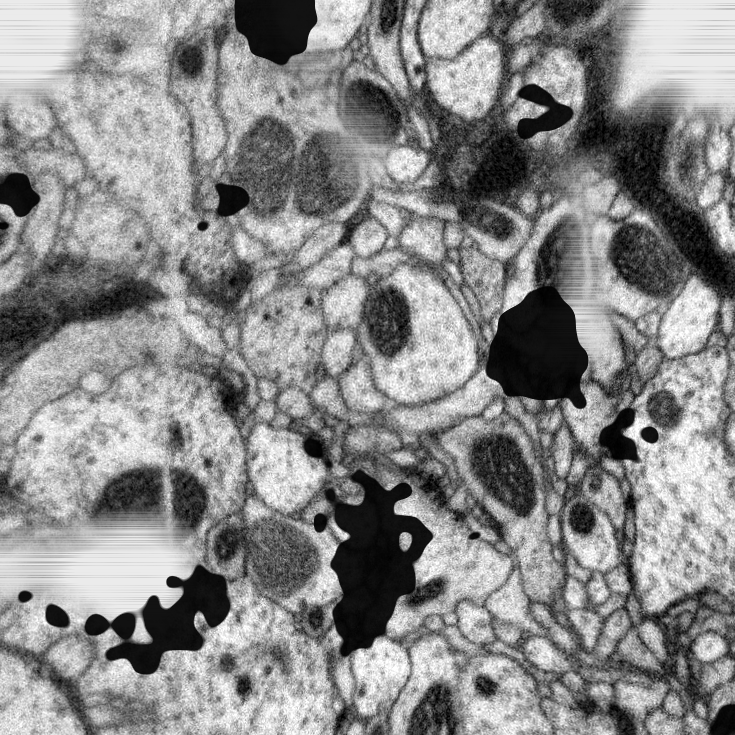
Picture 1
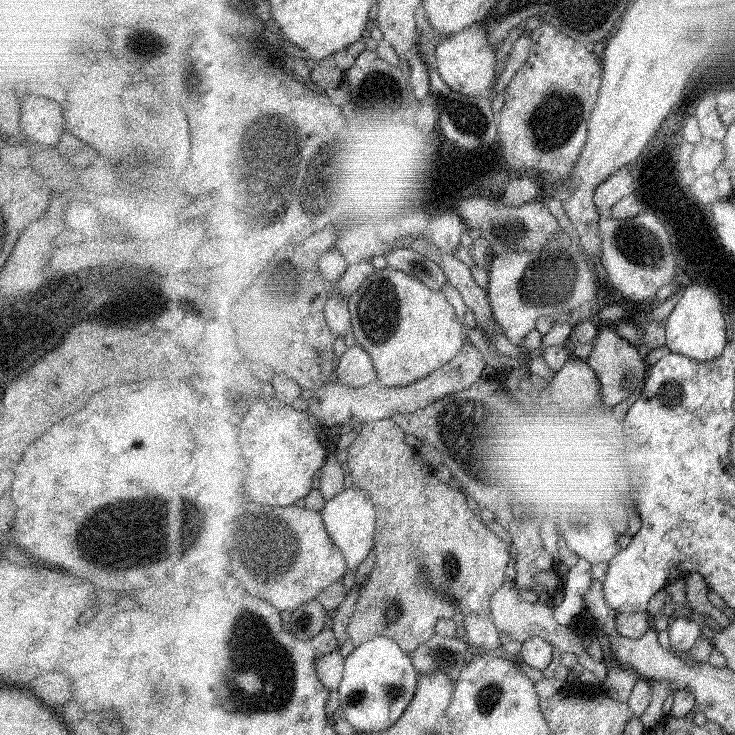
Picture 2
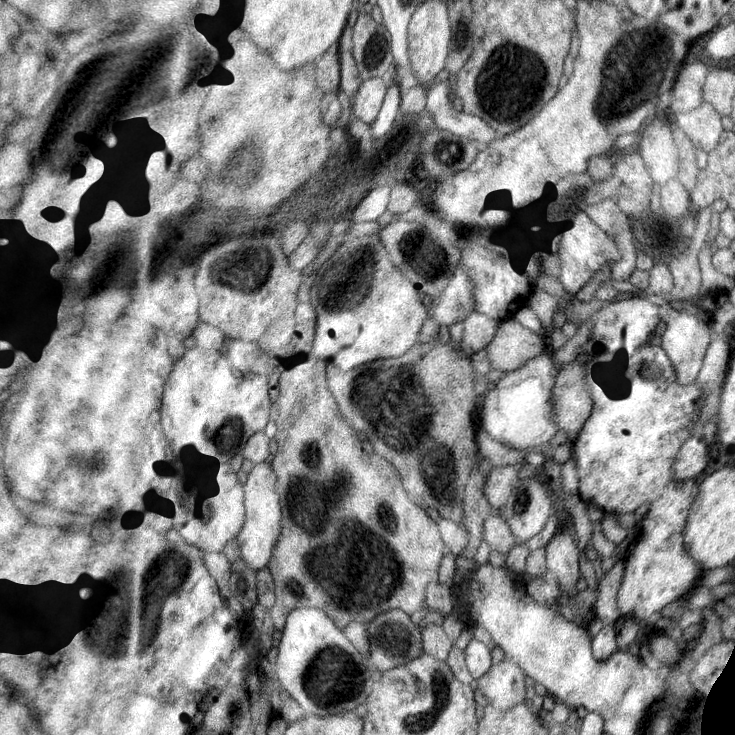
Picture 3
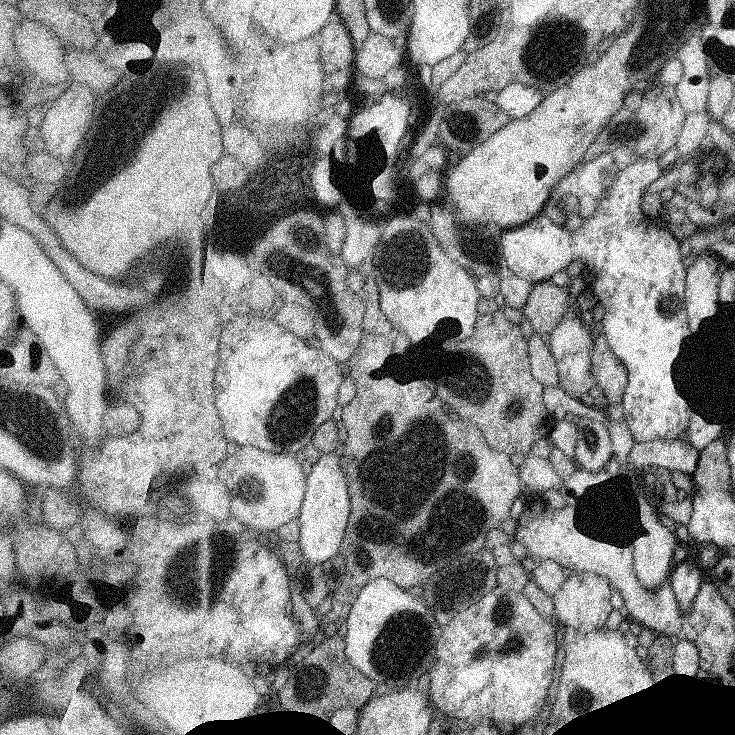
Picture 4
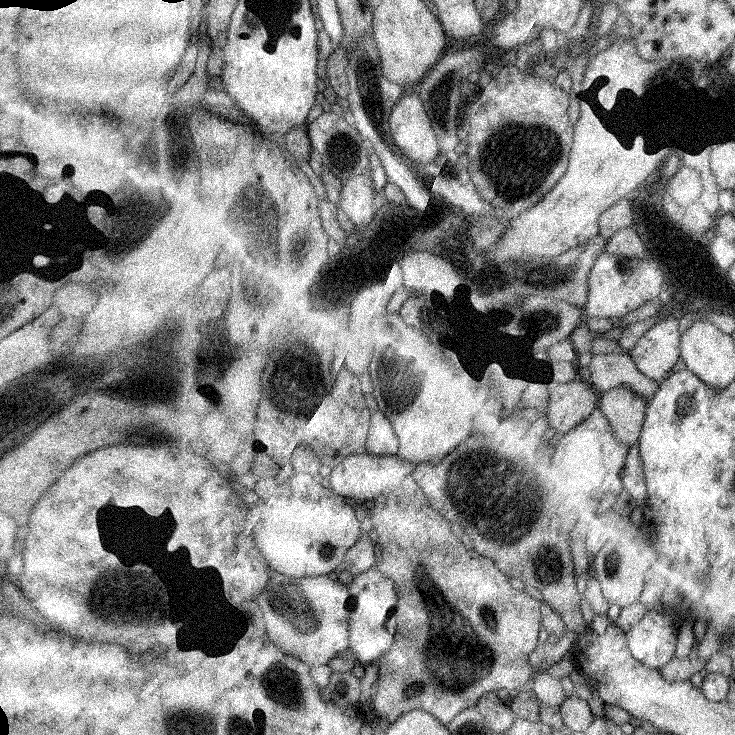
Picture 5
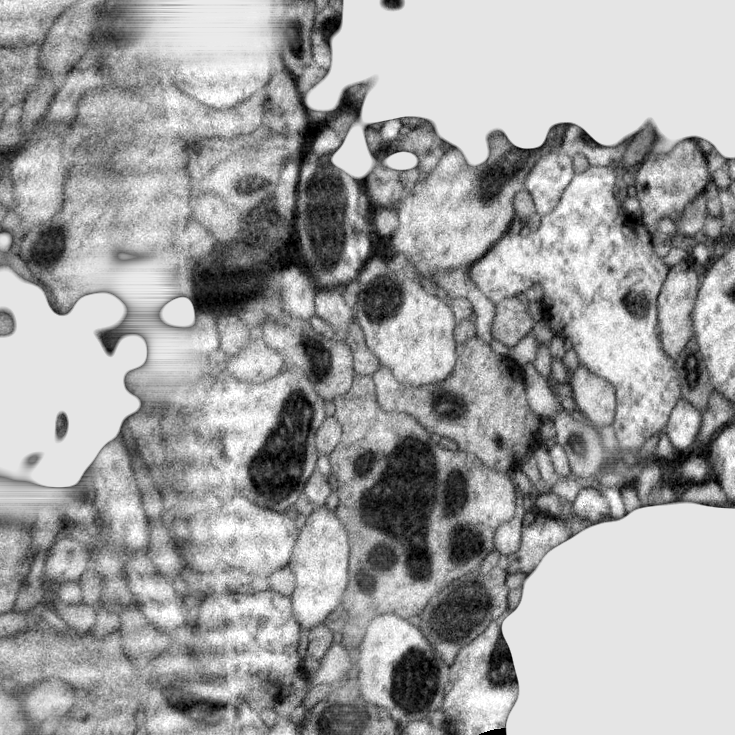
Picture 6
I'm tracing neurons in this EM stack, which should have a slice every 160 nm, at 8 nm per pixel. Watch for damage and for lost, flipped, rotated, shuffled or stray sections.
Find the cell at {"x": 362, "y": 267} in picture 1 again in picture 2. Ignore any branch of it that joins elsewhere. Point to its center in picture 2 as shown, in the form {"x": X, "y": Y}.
{"x": 406, "y": 260}

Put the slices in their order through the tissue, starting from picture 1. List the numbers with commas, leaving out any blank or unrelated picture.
1, 2, 5, 3, 4, 6

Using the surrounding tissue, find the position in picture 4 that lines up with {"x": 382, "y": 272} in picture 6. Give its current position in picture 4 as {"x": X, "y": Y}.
{"x": 402, "y": 240}

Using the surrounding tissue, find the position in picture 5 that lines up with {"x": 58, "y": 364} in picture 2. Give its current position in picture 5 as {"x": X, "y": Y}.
{"x": 52, "y": 433}

